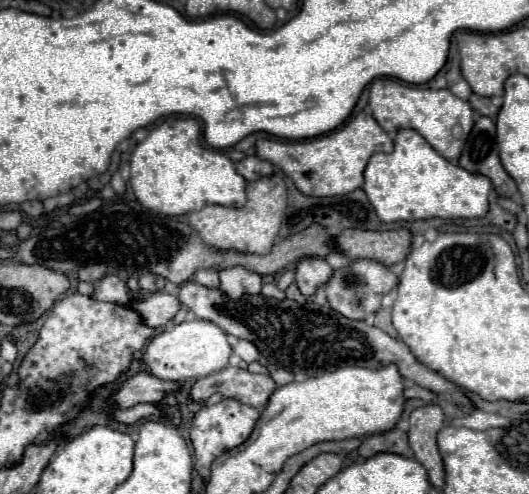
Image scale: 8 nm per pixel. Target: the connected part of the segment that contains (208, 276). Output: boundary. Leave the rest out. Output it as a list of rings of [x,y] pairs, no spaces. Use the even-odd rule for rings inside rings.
[[[202,269],[194,273],[194,281],[204,285],[204,287],[220,287],[220,277],[218,269]]]

